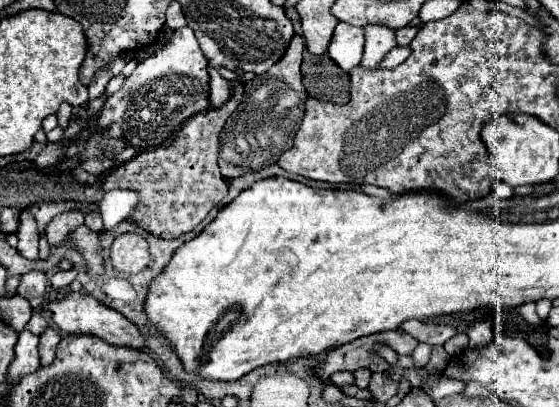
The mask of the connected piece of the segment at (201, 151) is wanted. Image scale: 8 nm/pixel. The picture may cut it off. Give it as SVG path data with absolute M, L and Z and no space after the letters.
M234 83L234 93L222 107L208 109L194 115L184 123L184 127L174 135L170 147L158 147L152 151L142 151L128 163L118 165L104 181L104 193L110 189L132 189L138 193L136 209L126 217L126 221L136 223L144 231L162 237L176 239L192 231L226 195L228 183L218 169L218 135L226 119L234 113L242 97L242 83Z

